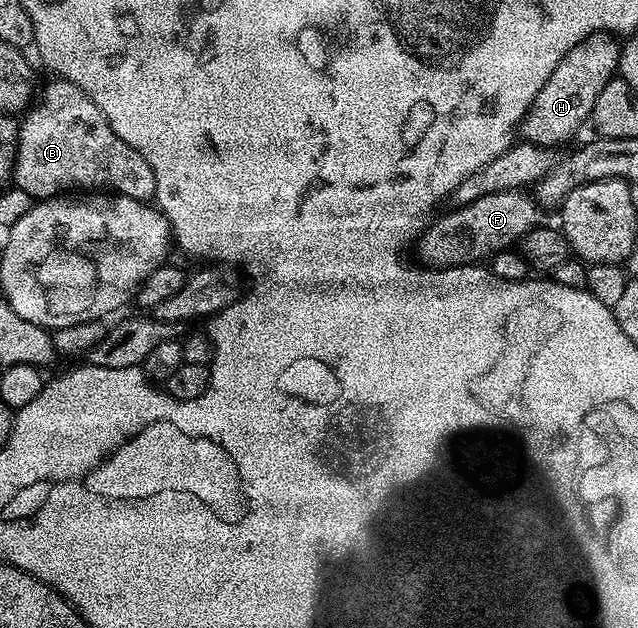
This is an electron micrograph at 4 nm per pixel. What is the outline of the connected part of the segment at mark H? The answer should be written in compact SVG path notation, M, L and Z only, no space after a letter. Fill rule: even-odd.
M610 31L590 33L560 63L556 63L556 71L548 75L548 83L540 87L536 99L531 103L520 126L523 138L539 144L551 144L573 135L582 124L590 121L590 112L596 107L596 99L600 99L600 91L618 73L618 60L622 58L620 41Z

